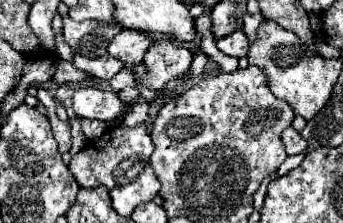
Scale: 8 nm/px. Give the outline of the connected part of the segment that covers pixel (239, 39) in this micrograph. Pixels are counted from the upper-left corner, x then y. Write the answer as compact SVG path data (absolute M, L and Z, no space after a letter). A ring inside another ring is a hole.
M233 31L231 35L225 35L225 37L219 37L217 39L217 49L225 55L231 55L231 57L245 57L247 55L247 37L243 31Z

